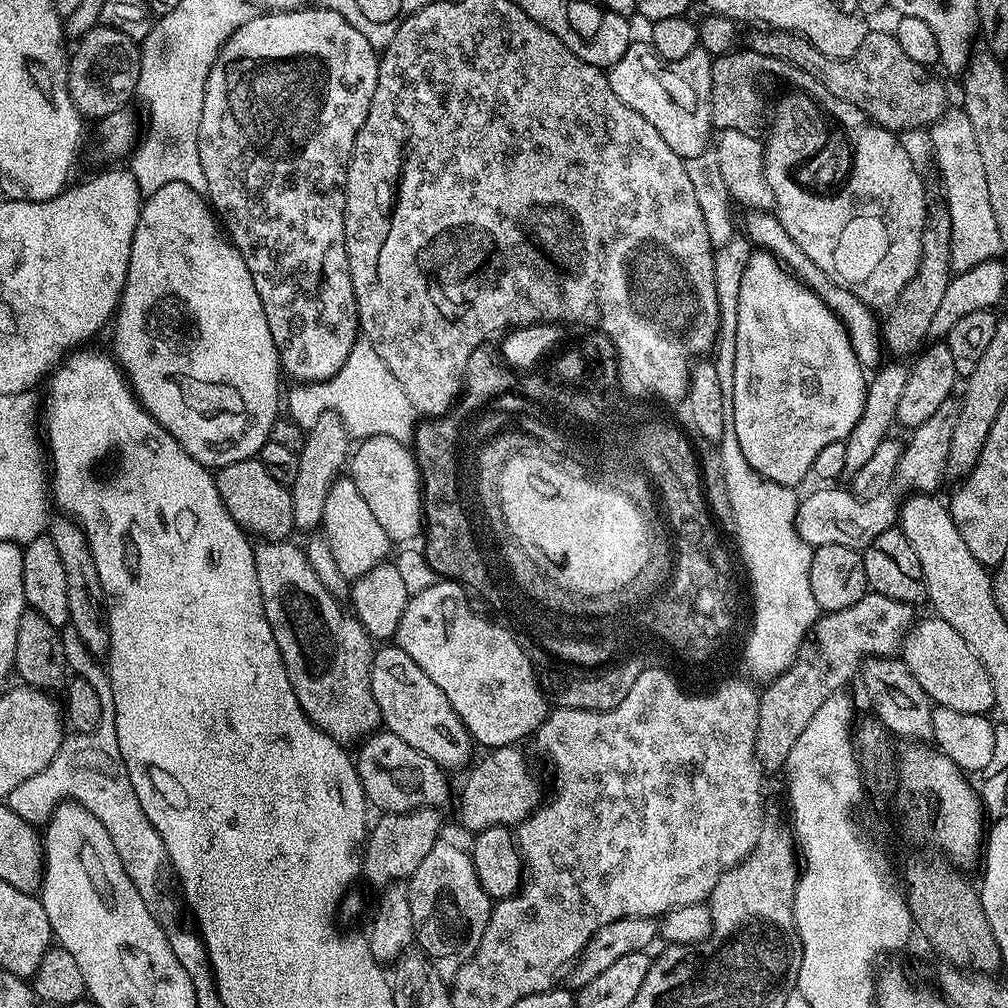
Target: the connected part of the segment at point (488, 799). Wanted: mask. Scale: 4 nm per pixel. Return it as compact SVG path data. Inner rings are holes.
M516 746L493 748L484 754L488 756L471 765L472 773L465 778L460 792L460 824L469 834L481 832L491 824L518 825L541 803L542 795L532 781L532 772L520 750Z

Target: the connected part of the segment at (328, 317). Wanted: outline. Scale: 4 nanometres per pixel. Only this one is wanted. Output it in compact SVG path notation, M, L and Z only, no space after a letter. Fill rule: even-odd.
M305 6L297 8L291 12L278 12L275 10L265 11L263 14L253 15L250 22L246 22L246 26L242 26L232 35L225 44L220 47L214 66L208 75L208 81L204 87L204 101L202 102L202 118L198 126L198 162L202 162L202 174L206 174L206 186L204 192L206 199L215 215L218 217L219 223L222 225L223 231L226 233L229 240L238 250L238 254L242 254L242 262L246 262L246 270L250 270L250 278L254 278L254 290L258 290L258 298L262 300L262 310L266 312L266 326L270 326L270 338L274 338L274 346L280 355L280 367L285 377L293 376L293 381L303 382L305 384L319 384L322 380L328 380L342 368L346 362L346 358L350 354L353 345L356 344L358 333L360 332L360 320L356 316L356 299L354 298L354 286L350 282L350 262L346 258L346 232L344 230L344 183L348 177L348 159L352 153L354 146L354 138L358 134L358 130L362 126L362 122L366 122L366 114L370 110L370 102L374 98L374 86L378 86L378 70L380 69L380 56L377 49L370 46L370 42L366 38L362 38L362 34L358 34L358 30L354 30L354 26L350 26L350 22L346 22L346 18L342 18L342 14L338 14L334 10L326 10L319 6Z

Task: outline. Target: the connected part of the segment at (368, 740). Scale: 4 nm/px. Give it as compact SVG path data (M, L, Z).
M377 730L371 736L366 736L359 741L356 750L357 752L354 752L356 773L362 782L362 790L368 798L368 803L373 809L381 808L379 811L384 814L413 812L416 808L439 809L440 804L447 802L448 780L444 777L447 776L445 769L441 768L439 764L435 764L430 758L426 758L426 754L414 750L414 746L406 746L406 742L402 742L402 738L398 738L398 734L387 730Z

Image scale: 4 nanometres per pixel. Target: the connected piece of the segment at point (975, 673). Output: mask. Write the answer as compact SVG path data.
M929 615L929 620L917 619L904 640L902 659L910 674L925 690L933 705L962 710L962 714L991 713L996 706L994 690L990 686L990 674L982 666L982 662L966 646L966 638L950 626L938 615Z

